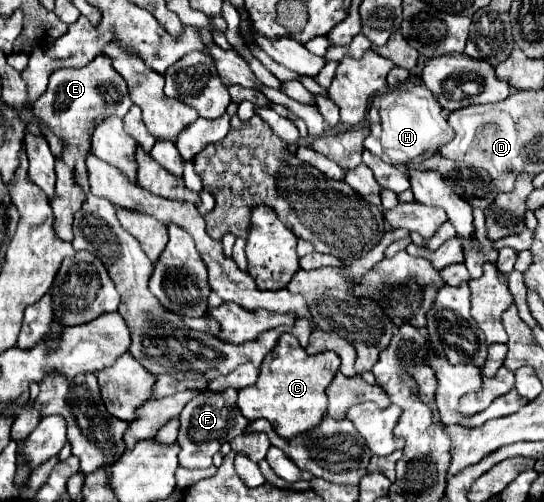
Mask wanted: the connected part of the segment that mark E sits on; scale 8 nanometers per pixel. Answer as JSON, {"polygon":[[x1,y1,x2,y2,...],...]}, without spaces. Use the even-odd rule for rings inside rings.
{"polygon":[[99,54,93,58,87,66,83,68,59,68,51,74,49,86,45,94,33,104,33,112,43,124,55,132,63,142,65,142,65,152,61,158,56,158,56,184,55,196,49,200,53,214,55,214,55,232,63,242,73,240,71,224,73,224,73,214,81,208,83,196,89,190,87,182,87,170,85,170,85,152,91,148,91,130,95,122,107,118,107,116,119,116,123,118,127,110,131,108,131,98,127,90,127,82,123,80,121,74,115,72,111,66,111,58]]}

